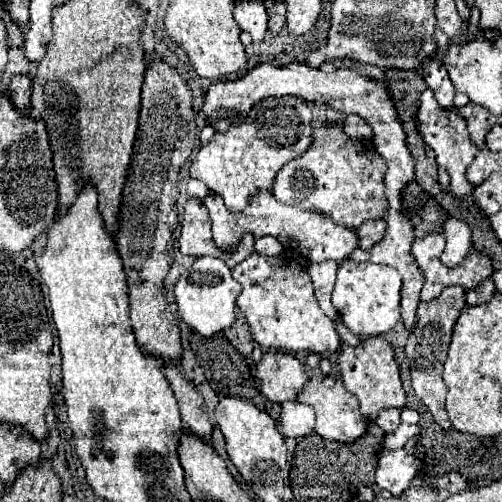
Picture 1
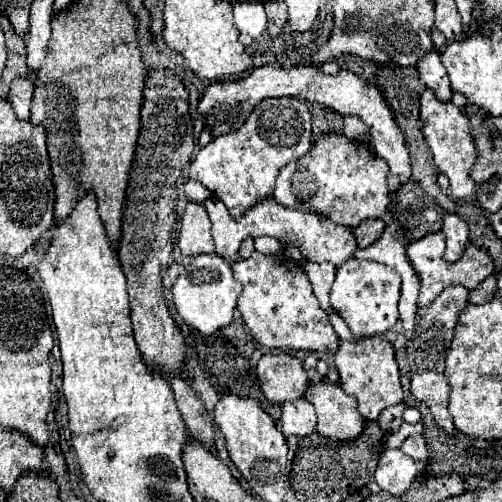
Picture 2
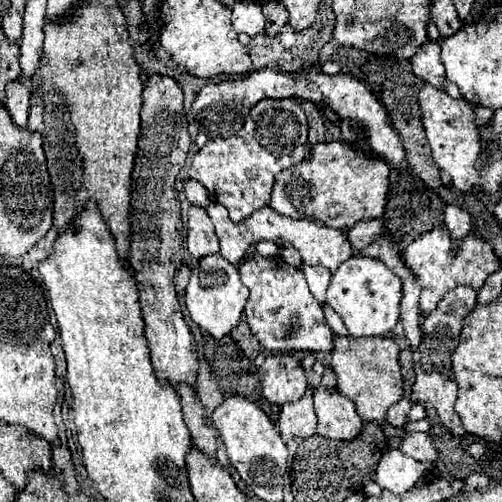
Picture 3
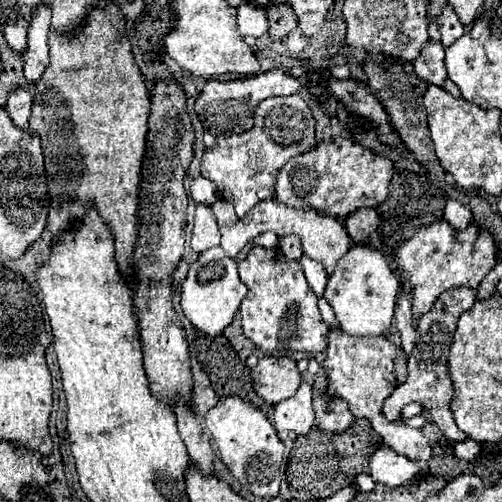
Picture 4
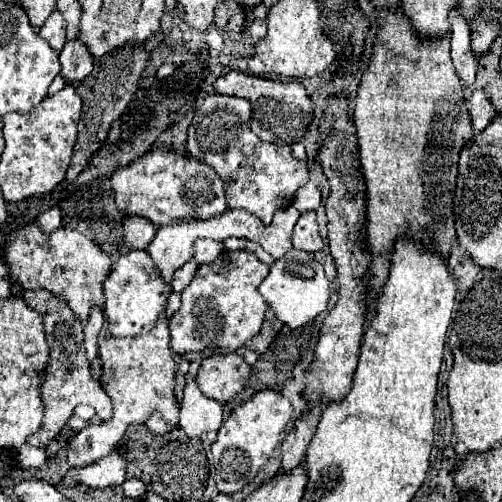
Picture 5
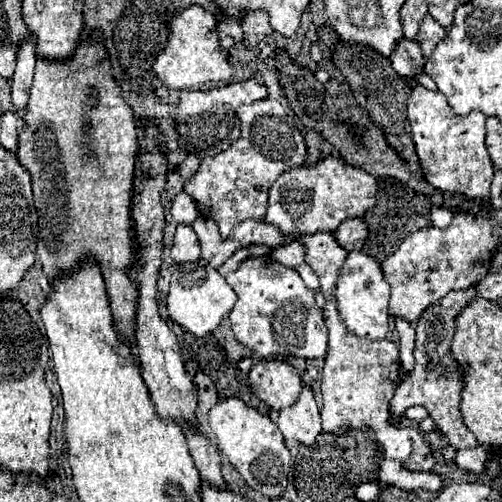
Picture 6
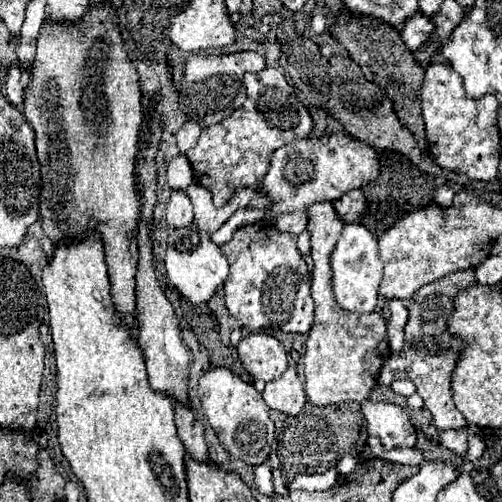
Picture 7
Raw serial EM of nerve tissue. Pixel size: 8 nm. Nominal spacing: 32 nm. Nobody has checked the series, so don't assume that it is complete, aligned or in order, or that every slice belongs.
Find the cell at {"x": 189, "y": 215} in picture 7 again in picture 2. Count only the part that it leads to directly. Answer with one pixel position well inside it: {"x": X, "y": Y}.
{"x": 196, "y": 239}

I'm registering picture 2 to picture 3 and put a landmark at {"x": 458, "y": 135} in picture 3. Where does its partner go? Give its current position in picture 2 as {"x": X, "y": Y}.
{"x": 458, "y": 143}

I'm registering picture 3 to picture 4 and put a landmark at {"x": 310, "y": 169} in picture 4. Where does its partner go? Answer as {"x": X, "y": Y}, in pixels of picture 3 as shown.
{"x": 306, "y": 184}

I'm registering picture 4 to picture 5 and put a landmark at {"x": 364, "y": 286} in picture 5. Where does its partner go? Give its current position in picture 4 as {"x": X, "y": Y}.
{"x": 143, "y": 287}

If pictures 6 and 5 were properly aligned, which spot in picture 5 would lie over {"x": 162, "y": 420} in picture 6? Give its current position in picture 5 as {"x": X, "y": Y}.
{"x": 337, "y": 409}

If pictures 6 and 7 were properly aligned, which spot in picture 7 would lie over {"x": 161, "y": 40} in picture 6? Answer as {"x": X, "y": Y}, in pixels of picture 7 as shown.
{"x": 175, "y": 2}

